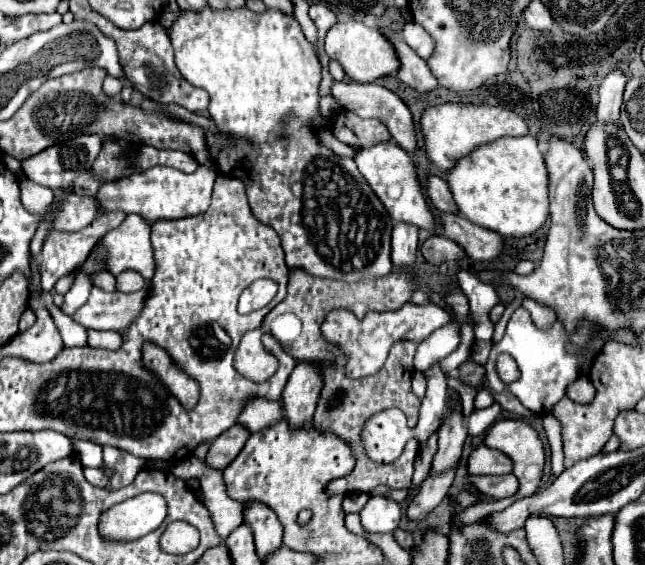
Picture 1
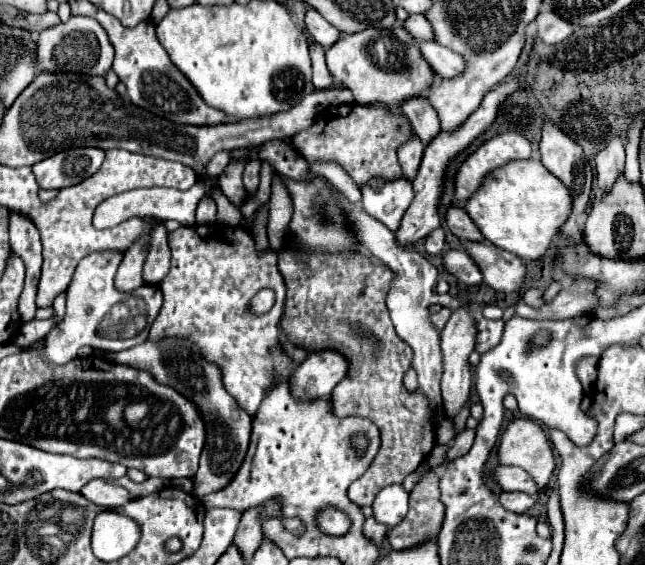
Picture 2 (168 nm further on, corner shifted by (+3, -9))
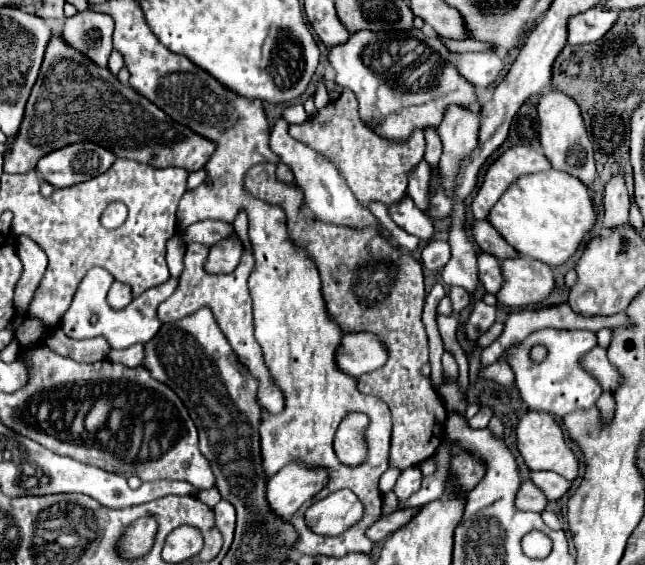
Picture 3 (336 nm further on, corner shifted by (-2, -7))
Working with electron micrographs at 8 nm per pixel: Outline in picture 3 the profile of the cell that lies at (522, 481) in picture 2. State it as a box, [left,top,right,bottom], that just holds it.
[530,471,570,501]

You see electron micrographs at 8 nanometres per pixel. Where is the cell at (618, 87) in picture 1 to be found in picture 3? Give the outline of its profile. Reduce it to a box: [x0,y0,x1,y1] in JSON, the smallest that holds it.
[604,175,628,229]

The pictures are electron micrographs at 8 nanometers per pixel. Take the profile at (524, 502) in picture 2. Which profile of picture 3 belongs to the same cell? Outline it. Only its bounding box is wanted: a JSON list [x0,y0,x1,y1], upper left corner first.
[516,481,548,511]

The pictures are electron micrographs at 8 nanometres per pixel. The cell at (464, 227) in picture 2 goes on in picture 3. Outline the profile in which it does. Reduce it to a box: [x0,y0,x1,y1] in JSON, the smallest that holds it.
[472,221,518,261]

